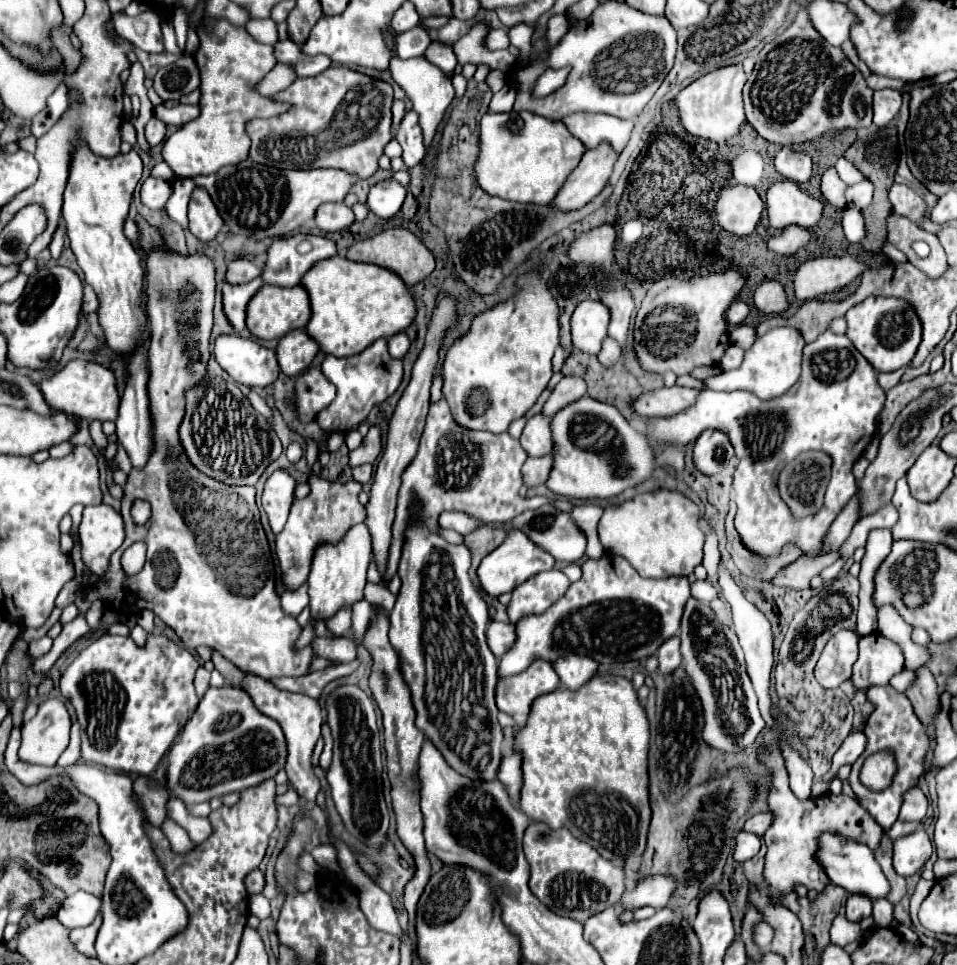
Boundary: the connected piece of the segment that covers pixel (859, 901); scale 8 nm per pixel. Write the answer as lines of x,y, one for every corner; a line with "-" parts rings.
848,894
846,916
848,920
862,920
872,914
872,900
862,894

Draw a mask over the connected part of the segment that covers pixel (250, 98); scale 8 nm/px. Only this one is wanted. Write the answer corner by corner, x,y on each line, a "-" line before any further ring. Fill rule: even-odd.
210,22
202,30
200,50
194,60
200,70
202,80
202,98
200,98
200,116
192,122
186,122
164,142
164,162
174,170
176,176
192,178
198,174
214,174
222,166
232,166
248,158
250,138
246,136
246,122
250,118
270,118
282,114
288,106
276,104
270,98
258,96
252,88
260,82
266,72
270,72
276,62
272,46
256,42
244,26
232,28
228,22

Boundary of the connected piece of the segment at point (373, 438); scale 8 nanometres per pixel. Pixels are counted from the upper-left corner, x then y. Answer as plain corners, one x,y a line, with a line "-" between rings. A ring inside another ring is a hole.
370,426
368,436
364,438
362,446
350,452
350,466
360,466
360,464
374,464
376,458
382,452
382,432
380,426

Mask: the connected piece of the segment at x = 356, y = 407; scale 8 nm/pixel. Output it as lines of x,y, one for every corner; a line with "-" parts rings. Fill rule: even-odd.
384,338
374,342
370,350
364,350
362,354
350,358
334,358
328,354
320,364
320,370
336,386
336,398
330,402
330,406
326,406
322,412
316,414
316,422
326,434
330,432
346,434
348,430
356,428
354,424
360,422
360,418
364,422
370,410
376,404
382,404
386,398
390,398
402,382
402,360
390,356
388,340

